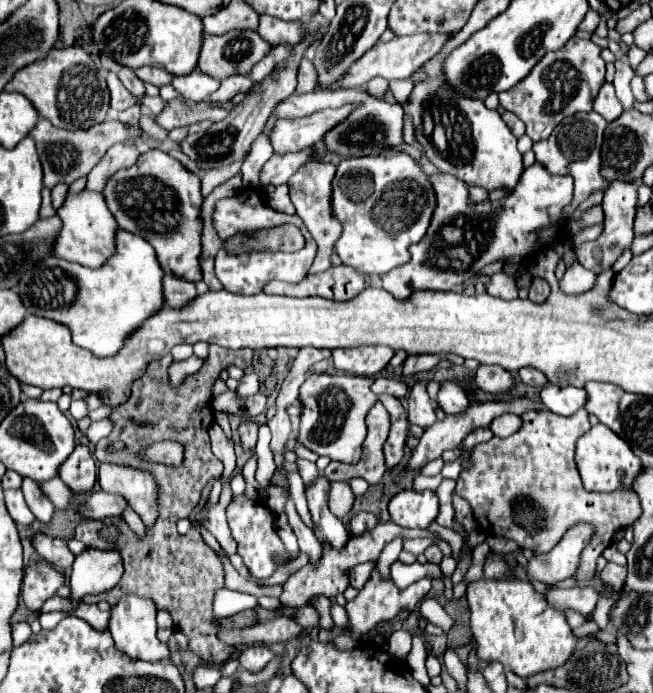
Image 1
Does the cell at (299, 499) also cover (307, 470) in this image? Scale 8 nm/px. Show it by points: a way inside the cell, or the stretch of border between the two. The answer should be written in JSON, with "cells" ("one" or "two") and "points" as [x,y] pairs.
{"cells":"two","points":[[298,472],[300,473],[302,480],[305,482],[305,485]]}

